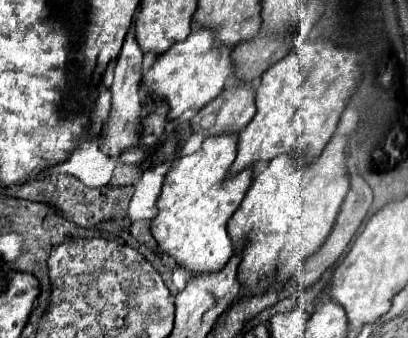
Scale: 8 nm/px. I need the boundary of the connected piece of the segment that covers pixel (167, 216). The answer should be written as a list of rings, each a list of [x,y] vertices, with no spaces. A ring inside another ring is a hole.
[[[238,132],[208,136],[200,150],[180,156],[164,178],[158,198],[160,212],[152,220],[152,234],[158,246],[180,266],[190,268],[192,274],[216,272],[224,268],[228,258],[234,254],[234,242],[228,234],[228,220],[238,210],[256,172],[256,168],[250,166],[234,176],[230,174],[230,166],[236,158],[236,146]]]

